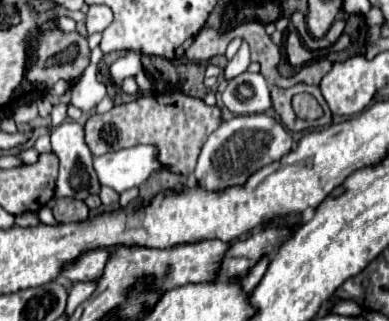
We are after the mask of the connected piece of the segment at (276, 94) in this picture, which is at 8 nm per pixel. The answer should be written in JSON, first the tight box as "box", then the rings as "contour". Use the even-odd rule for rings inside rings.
{"box":[271,84,333,132],"contour":[[[299,84],[299,86],[293,86],[293,88],[277,88],[277,86],[273,86],[273,88],[271,88],[271,100],[273,100],[273,108],[275,108],[275,112],[279,114],[281,122],[283,122],[289,130],[293,130],[293,132],[301,132],[301,130],[307,130],[307,128],[323,128],[323,126],[327,126],[327,124],[333,122],[333,114],[331,114],[331,110],[329,110],[327,102],[323,100],[323,96],[321,96],[321,92],[319,92],[317,86],[307,86],[307,84]],[[297,92],[313,94],[313,96],[319,100],[319,104],[323,106],[325,116],[319,118],[319,120],[315,120],[315,122],[299,120],[299,118],[295,116],[293,108],[291,108],[291,98],[293,98],[293,94],[297,94]]]}

